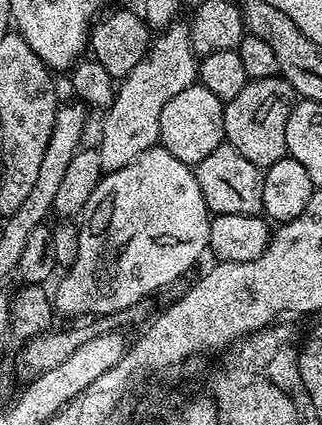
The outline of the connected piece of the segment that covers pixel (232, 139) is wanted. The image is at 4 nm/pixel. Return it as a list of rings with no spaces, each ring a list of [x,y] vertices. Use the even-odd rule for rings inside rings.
[[[281,76],[277,78],[255,78],[246,82],[244,89],[237,96],[232,96],[230,102],[223,105],[225,141],[232,148],[236,148],[236,152],[240,152],[240,156],[244,156],[244,160],[252,160],[252,164],[256,164],[260,168],[276,164],[276,160],[287,157],[288,116],[292,112],[295,101],[296,95],[293,88]]]

